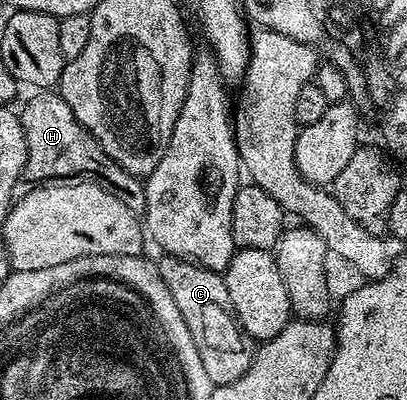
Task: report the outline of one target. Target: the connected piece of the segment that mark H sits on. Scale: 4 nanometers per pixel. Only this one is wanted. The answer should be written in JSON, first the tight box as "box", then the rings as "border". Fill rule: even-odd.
{"box":[20,92,146,215],"border":[[[38,92],[35,94],[38,95],[28,99],[26,107],[20,110],[22,131],[26,141],[26,163],[22,169],[22,178],[30,181],[30,184],[41,184],[47,180],[74,180],[79,176],[85,176],[89,181],[96,182],[108,192],[112,192],[112,196],[116,196],[116,200],[121,200],[131,212],[141,215],[146,209],[146,187],[143,179],[124,172],[124,168],[120,168],[120,164],[116,164],[116,160],[112,160],[112,156],[108,156],[104,148],[100,148],[100,144],[84,129],[80,120],[76,120],[72,108],[68,108],[61,93]]]}

